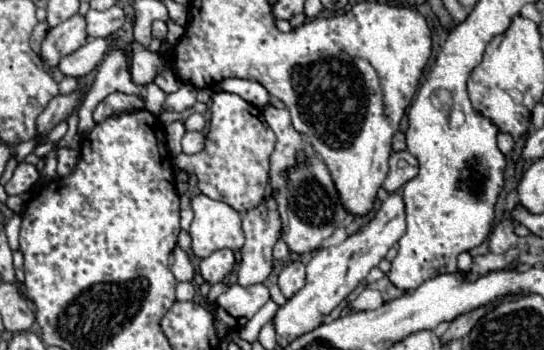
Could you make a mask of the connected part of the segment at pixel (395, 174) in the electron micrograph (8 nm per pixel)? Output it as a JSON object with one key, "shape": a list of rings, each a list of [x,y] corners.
{"shape":[[[393,152],[389,158],[389,174],[383,182],[387,192],[397,192],[407,184],[411,178],[417,176],[417,160],[409,152]]]}

